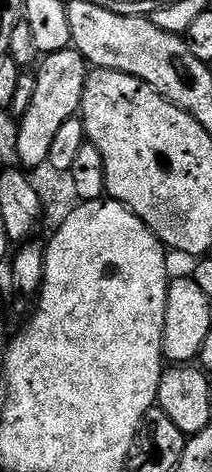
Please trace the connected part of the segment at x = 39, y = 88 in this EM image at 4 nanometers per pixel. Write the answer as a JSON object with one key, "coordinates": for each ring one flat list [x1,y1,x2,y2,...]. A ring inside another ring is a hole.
{"coordinates":[[51,50,41,55,33,71,35,88,32,100,22,117,17,119,16,152,23,167,31,168,46,161,48,148,52,145,55,133,64,120,75,117,82,105,84,80,88,73,88,63,79,50]]}

